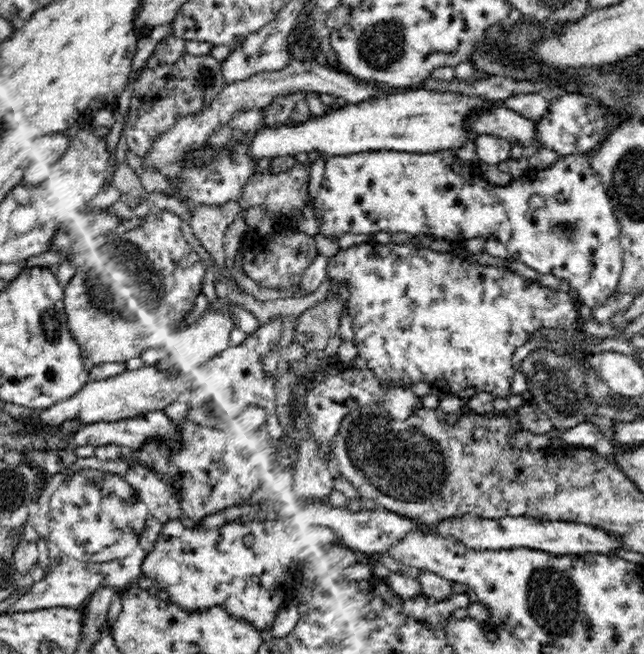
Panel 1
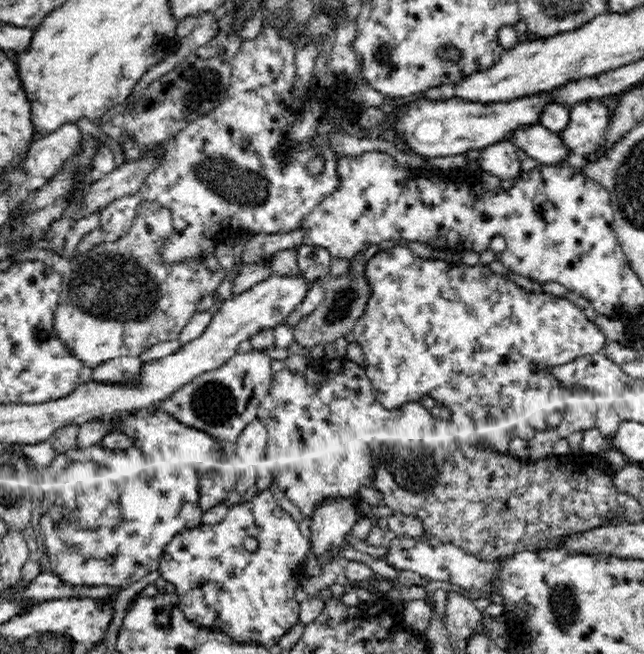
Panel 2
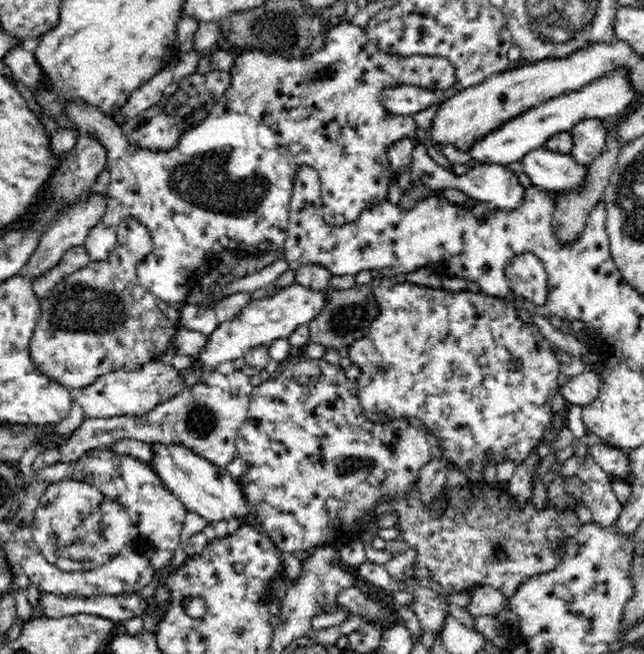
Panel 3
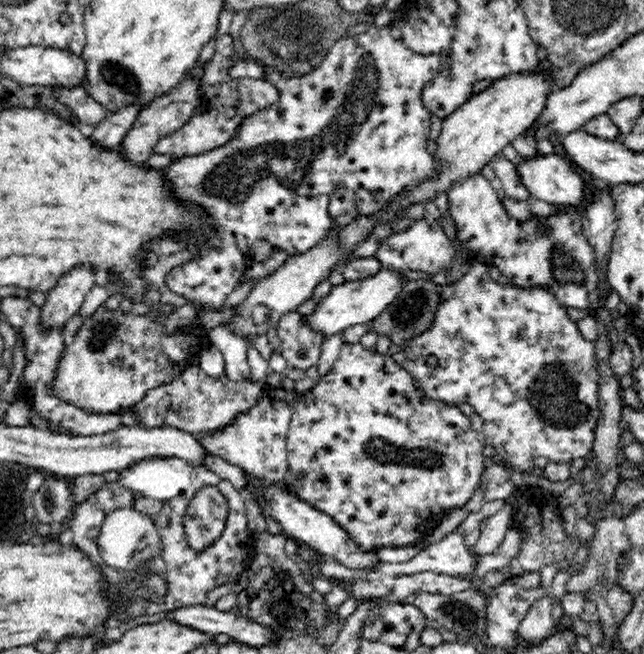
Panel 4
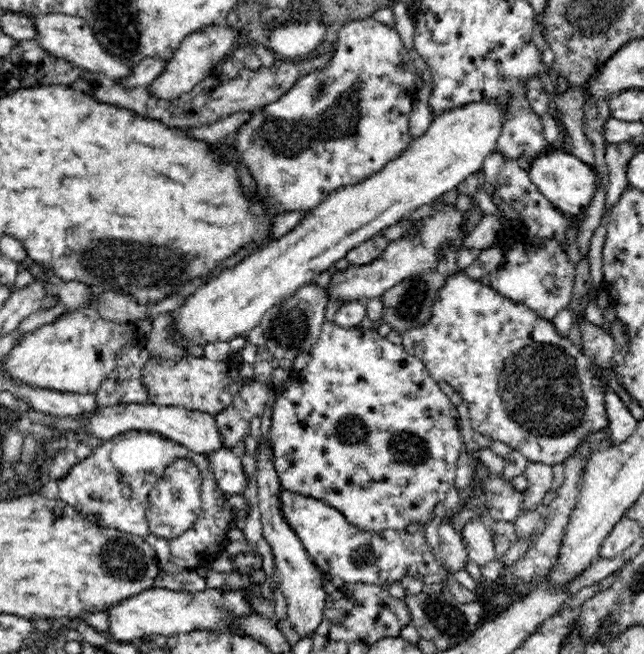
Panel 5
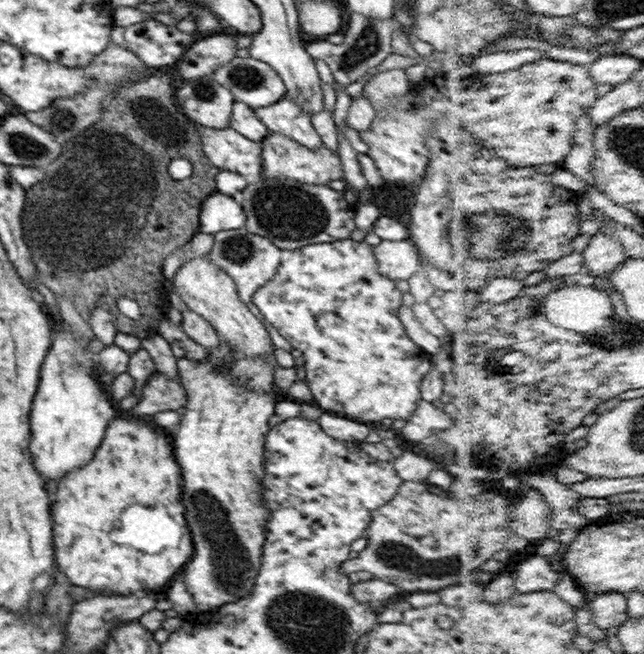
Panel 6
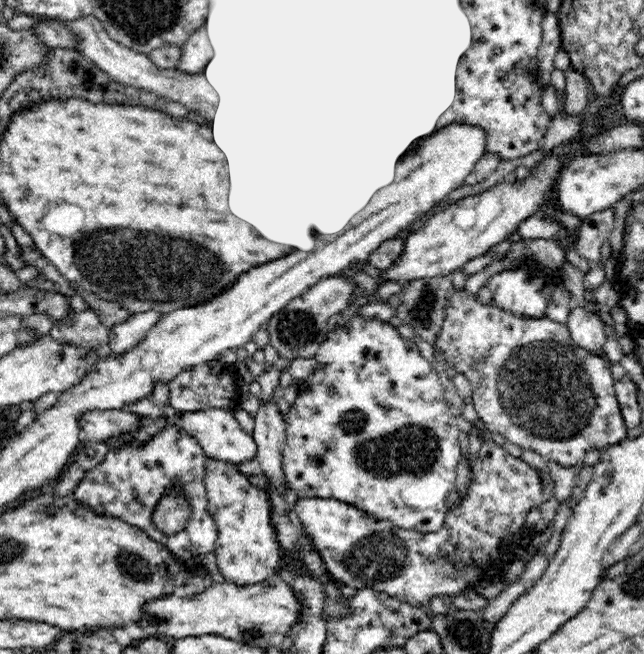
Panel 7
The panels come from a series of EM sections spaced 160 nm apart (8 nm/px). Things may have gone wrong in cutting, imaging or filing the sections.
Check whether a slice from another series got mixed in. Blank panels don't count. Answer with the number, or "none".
6

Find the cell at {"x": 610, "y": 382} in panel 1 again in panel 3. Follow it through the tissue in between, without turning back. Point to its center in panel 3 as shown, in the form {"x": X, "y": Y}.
{"x": 583, "y": 389}

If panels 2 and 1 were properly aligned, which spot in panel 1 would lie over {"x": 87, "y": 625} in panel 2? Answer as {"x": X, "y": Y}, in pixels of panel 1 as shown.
{"x": 86, "y": 631}

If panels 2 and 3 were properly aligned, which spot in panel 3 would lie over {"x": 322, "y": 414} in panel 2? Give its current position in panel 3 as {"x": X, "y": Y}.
{"x": 305, "y": 431}

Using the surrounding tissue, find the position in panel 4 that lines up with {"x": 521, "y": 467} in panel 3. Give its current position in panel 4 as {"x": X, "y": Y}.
{"x": 568, "y": 451}

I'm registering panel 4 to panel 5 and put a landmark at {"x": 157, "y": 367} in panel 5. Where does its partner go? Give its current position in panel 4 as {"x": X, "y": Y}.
{"x": 179, "y": 394}

